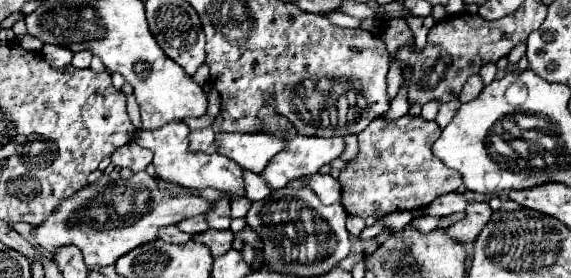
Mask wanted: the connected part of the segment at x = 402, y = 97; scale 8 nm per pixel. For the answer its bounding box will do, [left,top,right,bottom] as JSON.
[386,84,410,118]

